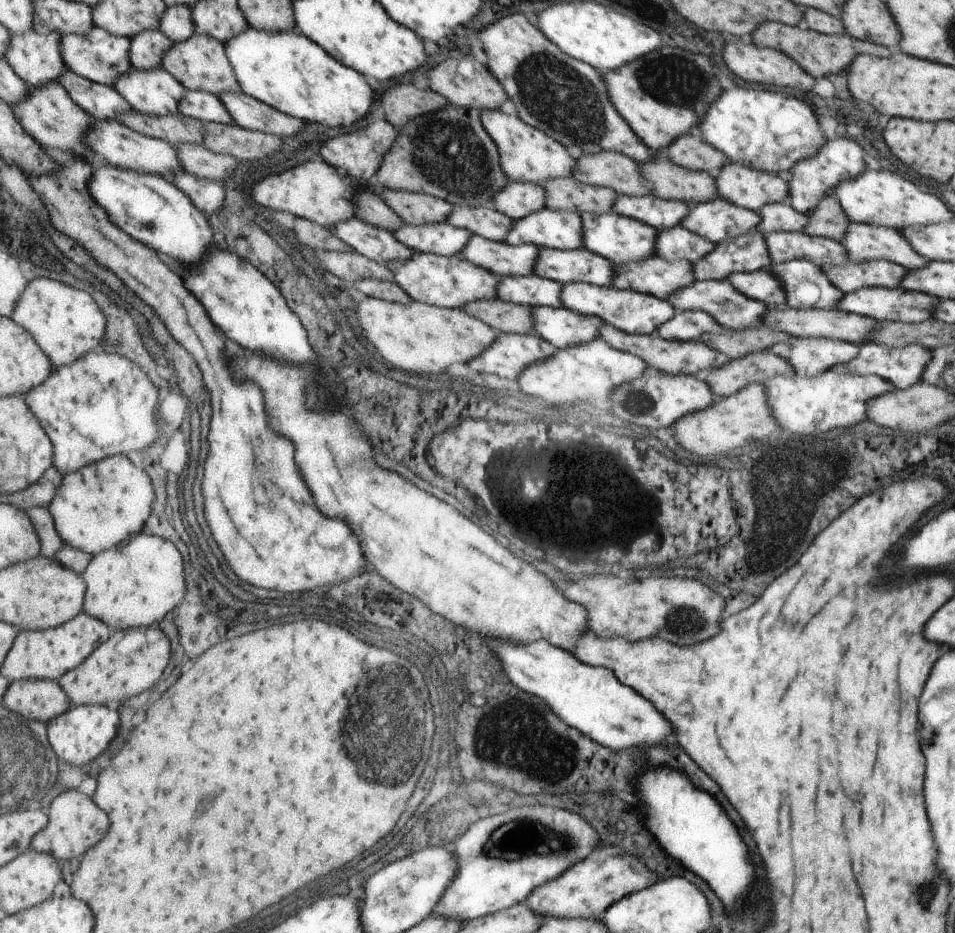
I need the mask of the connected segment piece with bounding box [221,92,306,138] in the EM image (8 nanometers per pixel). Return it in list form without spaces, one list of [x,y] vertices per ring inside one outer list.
[[[228,92],[221,98],[240,126],[256,132],[291,137],[306,128],[306,121],[289,114],[245,92]]]

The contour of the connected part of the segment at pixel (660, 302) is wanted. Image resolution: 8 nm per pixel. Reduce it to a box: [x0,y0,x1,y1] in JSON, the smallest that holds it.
[560,282,677,336]

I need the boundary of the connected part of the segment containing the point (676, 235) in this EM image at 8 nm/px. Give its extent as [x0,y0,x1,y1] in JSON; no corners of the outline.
[656,226,716,263]

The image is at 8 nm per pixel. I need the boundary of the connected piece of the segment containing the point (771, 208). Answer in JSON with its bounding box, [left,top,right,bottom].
[758,202,808,234]

